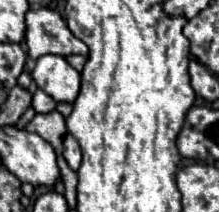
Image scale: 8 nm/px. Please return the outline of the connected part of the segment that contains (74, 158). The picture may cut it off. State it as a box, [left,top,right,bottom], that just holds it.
[64,135,82,171]

